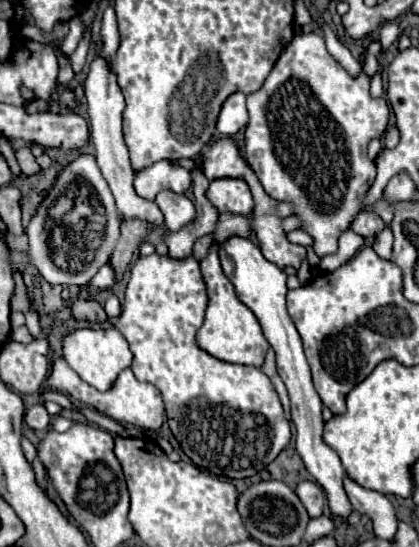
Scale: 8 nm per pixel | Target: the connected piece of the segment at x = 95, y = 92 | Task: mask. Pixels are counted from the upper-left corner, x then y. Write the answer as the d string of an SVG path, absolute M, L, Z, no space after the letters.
M95 55L95 61L91 63L91 71L85 81L85 97L87 97L87 105L89 105L89 111L87 111L89 113L89 131L91 131L95 149L97 149L95 151L97 165L113 191L113 197L115 197L115 203L119 209L119 217L121 219L135 217L135 219L149 221L153 227L163 227L163 215L161 215L159 207L155 205L155 201L147 201L147 199L139 197L133 189L133 169L131 169L129 151L127 151L127 145L125 145L123 133L121 133L121 113L125 109L125 99L117 85L113 69L99 55Z

